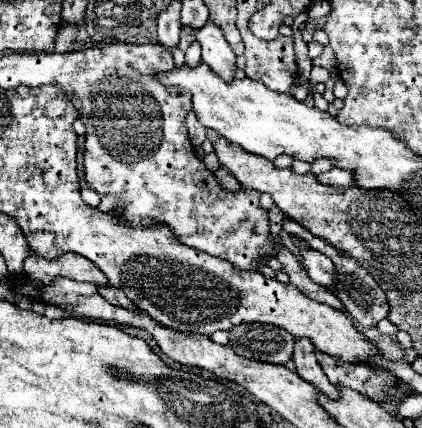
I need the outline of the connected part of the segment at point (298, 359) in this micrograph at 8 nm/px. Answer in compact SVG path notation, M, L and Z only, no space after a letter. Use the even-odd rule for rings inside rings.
M297 340L295 342L295 352L293 352L293 362L297 366L297 374L307 380L309 384L313 384L321 394L325 394L329 400L337 400L339 398L339 390L327 380L325 372L321 370L321 366L317 364L315 358L315 346L309 340Z

